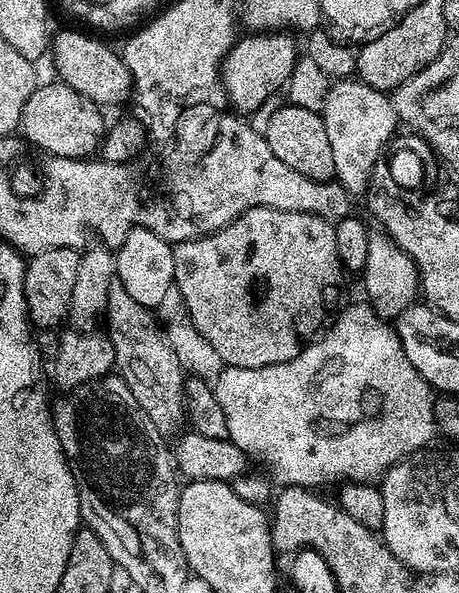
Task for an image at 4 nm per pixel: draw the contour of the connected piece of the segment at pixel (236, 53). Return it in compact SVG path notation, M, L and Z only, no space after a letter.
M258 31L244 36L237 40L224 57L221 81L229 106L232 105L237 114L251 115L287 84L294 63L298 60L298 52L296 53L296 45L291 38L293 36L286 31Z

